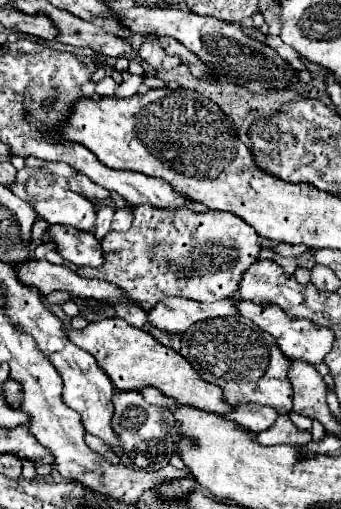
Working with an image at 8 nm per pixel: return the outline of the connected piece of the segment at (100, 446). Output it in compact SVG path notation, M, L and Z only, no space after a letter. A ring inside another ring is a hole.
M86 433L85 442L88 446L90 446L90 448L92 448L92 450L100 452L100 454L106 456L106 458L108 458L108 460L110 460L113 464L118 464L120 462L114 452L112 452L112 448L100 438Z

